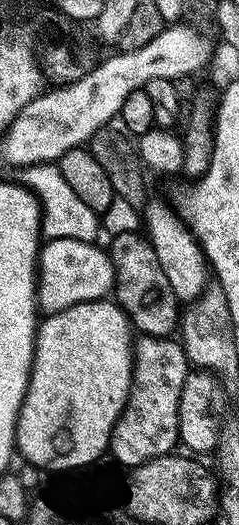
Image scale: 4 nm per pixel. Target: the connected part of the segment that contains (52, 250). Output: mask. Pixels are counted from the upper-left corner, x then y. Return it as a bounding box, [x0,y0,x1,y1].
[37,238,115,315]

